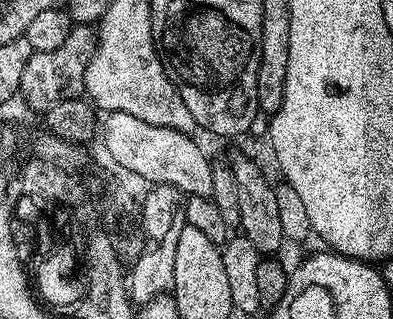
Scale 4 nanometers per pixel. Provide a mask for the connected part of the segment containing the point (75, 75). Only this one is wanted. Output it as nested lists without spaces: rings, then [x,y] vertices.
[[[74,25],[67,35],[67,40],[55,51],[33,52],[27,59],[27,68],[23,70],[21,80],[20,100],[25,100],[33,109],[46,111],[53,104],[63,103],[64,100],[75,100],[85,92],[85,76],[87,63],[97,50],[97,35],[93,25]]]

